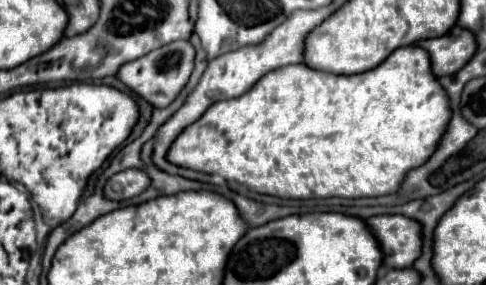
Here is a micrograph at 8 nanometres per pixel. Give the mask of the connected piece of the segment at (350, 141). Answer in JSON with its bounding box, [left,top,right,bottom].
[170,45,452,199]

